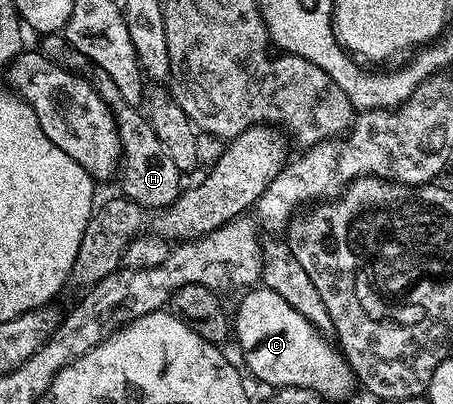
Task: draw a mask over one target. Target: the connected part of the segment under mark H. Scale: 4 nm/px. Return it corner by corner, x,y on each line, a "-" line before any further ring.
43,35
41,37
40,51
62,68
67,68
75,76
82,76
84,79
93,83
94,89
104,98
104,102
114,114
114,121
118,123
118,133
122,139
122,159
120,161
120,180
122,176
121,195
132,201
133,204
139,204
143,210
161,210
174,203
183,191
184,180
183,173
179,172
176,162
168,158
168,150
156,138
156,130
152,130
149,119
135,105
124,102
120,90
116,90
116,82
108,78
108,73
100,70
92,58
87,58
85,54
80,54
72,42
66,40
65,35

